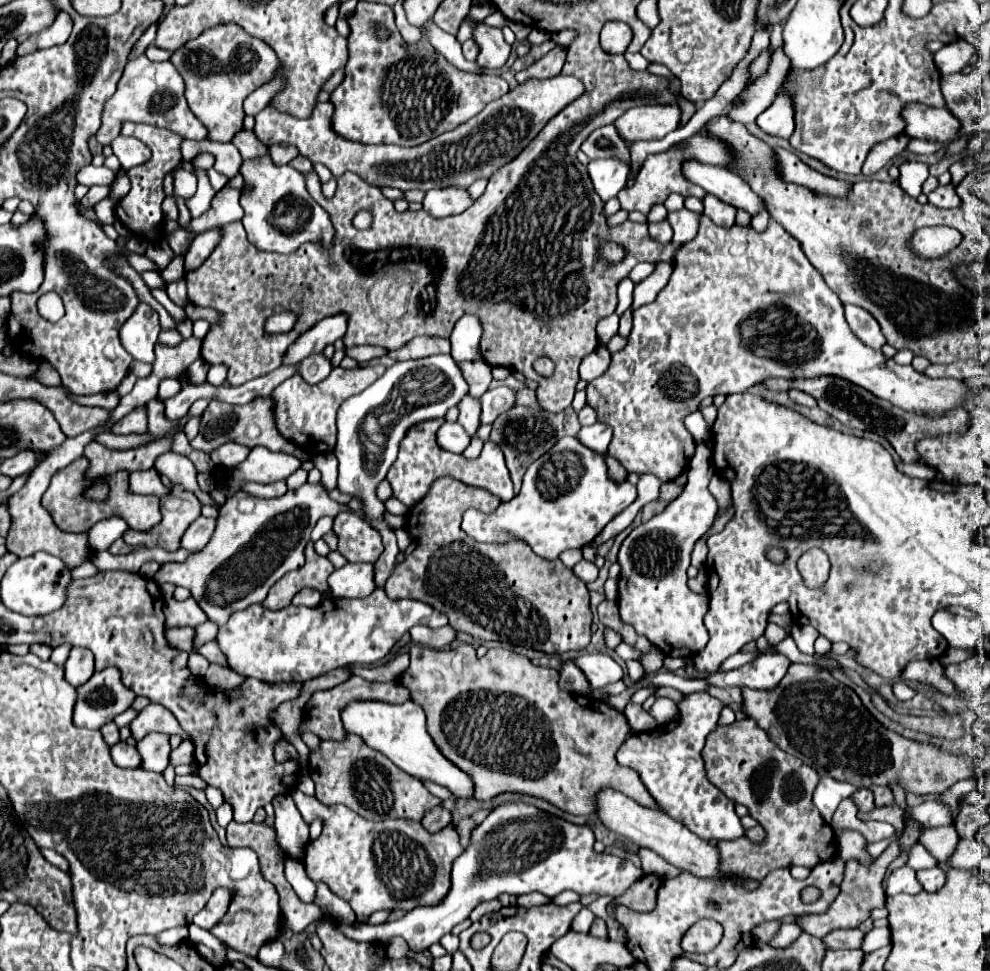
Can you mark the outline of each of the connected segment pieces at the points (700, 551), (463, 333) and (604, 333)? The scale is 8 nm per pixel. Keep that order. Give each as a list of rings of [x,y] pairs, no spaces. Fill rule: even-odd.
[[[700,539],[700,541],[696,543],[694,551],[692,551],[692,565],[694,565],[696,569],[700,569],[700,567],[704,565],[704,561],[706,561],[706,553],[708,553],[706,541],[704,541],[704,539]]]
[[[464,315],[452,335],[450,335],[450,343],[452,343],[452,357],[454,361],[474,361],[474,359],[480,359],[480,347],[478,347],[478,341],[480,341],[480,335],[482,335],[482,325],[478,321],[478,317],[474,315]]]
[[[616,313],[610,315],[610,317],[606,317],[606,319],[602,319],[602,321],[598,323],[598,327],[596,327],[596,335],[598,335],[598,341],[600,341],[602,345],[606,345],[617,333],[618,317],[616,317]]]

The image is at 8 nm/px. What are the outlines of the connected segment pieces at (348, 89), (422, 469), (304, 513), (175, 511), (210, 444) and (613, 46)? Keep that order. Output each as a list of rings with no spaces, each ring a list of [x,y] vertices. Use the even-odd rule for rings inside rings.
[[[358,1],[354,15],[348,17],[350,35],[348,35],[348,49],[350,59],[346,63],[346,77],[344,81],[330,93],[330,103],[334,105],[332,115],[332,131],[340,137],[356,143],[392,143],[400,147],[416,147],[430,141],[436,135],[456,129],[458,125],[466,123],[474,115],[478,115],[490,101],[500,99],[508,91],[508,83],[502,77],[488,77],[488,75],[474,75],[456,69],[450,65],[426,39],[420,39],[412,45],[404,43],[400,31],[394,23],[394,11],[390,5]],[[384,23],[392,31],[388,41],[378,41],[374,37],[374,25]]]
[[[428,419],[428,421],[420,421],[416,425],[412,425],[406,431],[404,439],[400,441],[398,461],[388,471],[388,481],[394,489],[394,497],[400,499],[406,507],[412,507],[420,499],[424,499],[424,495],[430,491],[430,487],[436,479],[450,475],[450,477],[454,477],[466,485],[474,485],[474,487],[494,491],[494,495],[498,495],[502,501],[510,501],[514,497],[514,487],[512,487],[512,479],[510,479],[508,467],[504,463],[504,453],[500,451],[500,447],[487,440],[482,452],[476,459],[466,459],[462,455],[444,451],[436,443],[436,431],[440,429],[442,423],[444,423],[444,419]]]
[[[304,483],[300,489],[286,491],[286,495],[274,497],[274,499],[260,499],[244,491],[238,491],[228,497],[224,507],[220,507],[218,525],[208,547],[204,547],[198,553],[192,553],[182,563],[164,563],[160,571],[154,575],[154,581],[178,583],[180,587],[186,587],[192,593],[192,597],[198,601],[202,611],[208,615],[208,619],[214,621],[216,625],[224,625],[234,611],[246,609],[254,603],[262,603],[268,591],[272,589],[272,585],[278,579],[282,579],[282,575],[286,575],[288,571],[300,569],[304,565],[304,547],[310,541],[310,531],[314,529],[316,521],[324,515],[336,517],[342,511],[348,511],[348,507],[334,503],[328,497],[322,483],[316,483],[316,485]]]
[[[190,491],[170,493],[160,501],[162,521],[156,529],[140,533],[140,531],[126,531],[124,541],[128,545],[142,545],[146,549],[162,547],[166,551],[178,551],[180,539],[188,525],[200,517],[200,501]]]
[[[256,397],[246,405],[230,405],[224,401],[216,401],[210,403],[208,409],[200,415],[200,433],[190,441],[194,449],[204,451],[204,453],[212,453],[216,447],[234,441],[234,443],[242,443],[246,447],[268,447],[270,451],[282,451],[288,455],[298,457],[300,461],[306,461],[304,451],[300,451],[298,447],[294,447],[292,443],[288,443],[276,429],[276,421],[274,421],[274,401],[272,397]]]
[[[608,21],[600,33],[600,43],[604,51],[612,53],[624,53],[626,47],[632,41],[632,31],[626,23],[622,21]]]

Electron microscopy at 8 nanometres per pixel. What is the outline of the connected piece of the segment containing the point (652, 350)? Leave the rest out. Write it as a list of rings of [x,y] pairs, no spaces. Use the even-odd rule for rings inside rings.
[[[702,217],[698,235],[678,251],[668,285],[654,303],[634,311],[634,327],[626,347],[612,355],[606,373],[590,381],[586,393],[588,405],[598,413],[598,421],[614,429],[608,455],[618,459],[630,473],[652,473],[666,483],[674,481],[690,465],[696,443],[684,427],[684,417],[698,411],[702,399],[742,393],[768,377],[798,379],[816,375],[848,379],[896,407],[926,415],[942,415],[948,409],[962,407],[962,399],[972,391],[958,379],[930,379],[914,371],[912,365],[898,365],[884,357],[882,351],[860,343],[844,319],[840,299],[812,267],[800,243],[780,223],[770,221],[764,233],[756,233],[752,227],[740,225],[724,229]]]

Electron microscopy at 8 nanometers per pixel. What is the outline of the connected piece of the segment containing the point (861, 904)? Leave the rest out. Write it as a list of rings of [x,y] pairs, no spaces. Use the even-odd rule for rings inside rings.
[[[892,843],[876,861],[874,865],[866,867],[866,865],[860,865],[858,861],[850,861],[846,863],[844,867],[844,881],[840,885],[840,893],[838,897],[830,903],[830,907],[820,913],[820,915],[800,915],[796,919],[798,927],[808,933],[808,935],[814,935],[814,937],[824,937],[828,931],[834,931],[834,929],[852,929],[852,927],[858,927],[860,923],[864,923],[868,917],[870,917],[870,911],[876,909],[876,907],[884,907],[884,889],[882,889],[882,879],[884,879],[884,873],[886,873],[886,867],[890,865],[890,861],[894,857],[900,855],[900,845],[898,843]]]

